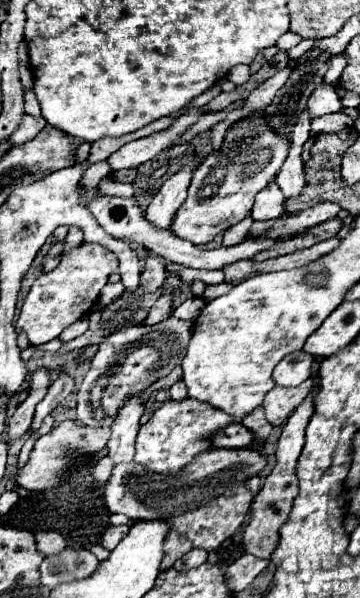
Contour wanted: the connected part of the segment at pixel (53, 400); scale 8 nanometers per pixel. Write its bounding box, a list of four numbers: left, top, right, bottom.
[30,370,74,436]

